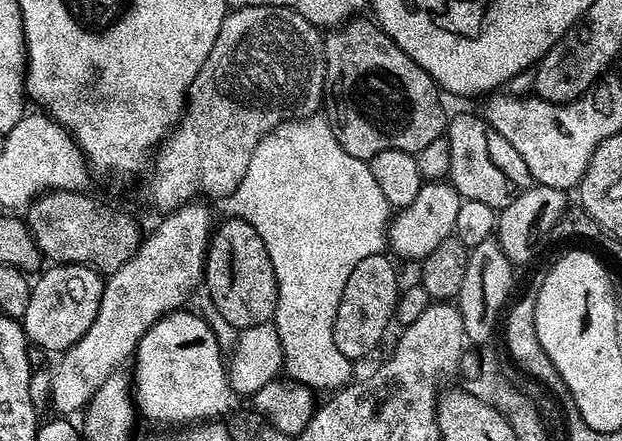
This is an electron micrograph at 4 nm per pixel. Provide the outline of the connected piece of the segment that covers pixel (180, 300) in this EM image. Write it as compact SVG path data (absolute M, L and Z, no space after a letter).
M192 201L190 203L183 203L175 211L166 212L162 216L163 219L155 228L151 231L151 236L144 238L140 242L139 247L135 251L135 255L129 261L125 261L121 265L121 269L117 269L112 273L112 275L106 276L105 282L103 284L103 292L101 293L100 308L97 309L97 315L92 321L91 326L88 331L76 341L74 345L68 348L67 351L62 352L58 356L59 364L53 367L51 371L51 391L49 403L56 407L58 414L63 417L71 417L75 414L82 412L83 408L87 406L87 402L93 397L93 393L97 393L97 389L101 389L101 385L105 381L105 377L109 377L112 372L122 368L123 362L130 360L135 352L135 347L139 344L139 338L144 335L149 328L152 327L155 322L159 320L162 315L168 315L170 311L177 311L188 306L187 298L194 293L195 290L200 290L201 284L204 282L204 263L207 259L207 249L209 242L209 232L212 230L213 222L211 223L211 211L206 207L208 204L203 201Z

